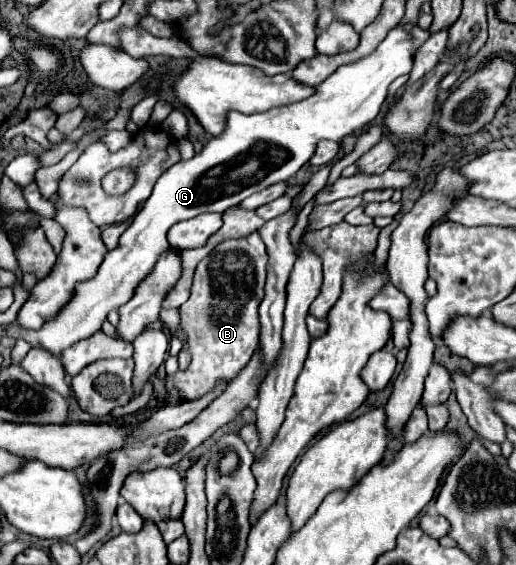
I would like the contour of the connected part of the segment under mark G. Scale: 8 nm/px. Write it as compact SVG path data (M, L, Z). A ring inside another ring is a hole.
M399 24L389 30L387 38L375 52L357 62L339 66L323 84L317 86L315 96L259 114L229 112L227 128L221 136L207 142L191 160L181 160L161 174L153 194L135 214L127 232L123 232L119 246L105 254L95 278L79 282L67 306L63 306L39 330L21 330L21 338L29 342L31 348L43 348L53 356L61 356L61 350L83 338L91 338L101 330L101 324L111 310L121 308L133 298L135 288L143 278L147 278L147 274L151 274L159 254L169 250L165 238L173 224L195 218L203 212L223 214L229 206L237 206L247 196L295 176L313 156L319 140L341 142L347 134L369 124L377 118L389 84L401 74L411 72L415 52L429 40L429 36L429 28L423 30L413 26L407 32Z

